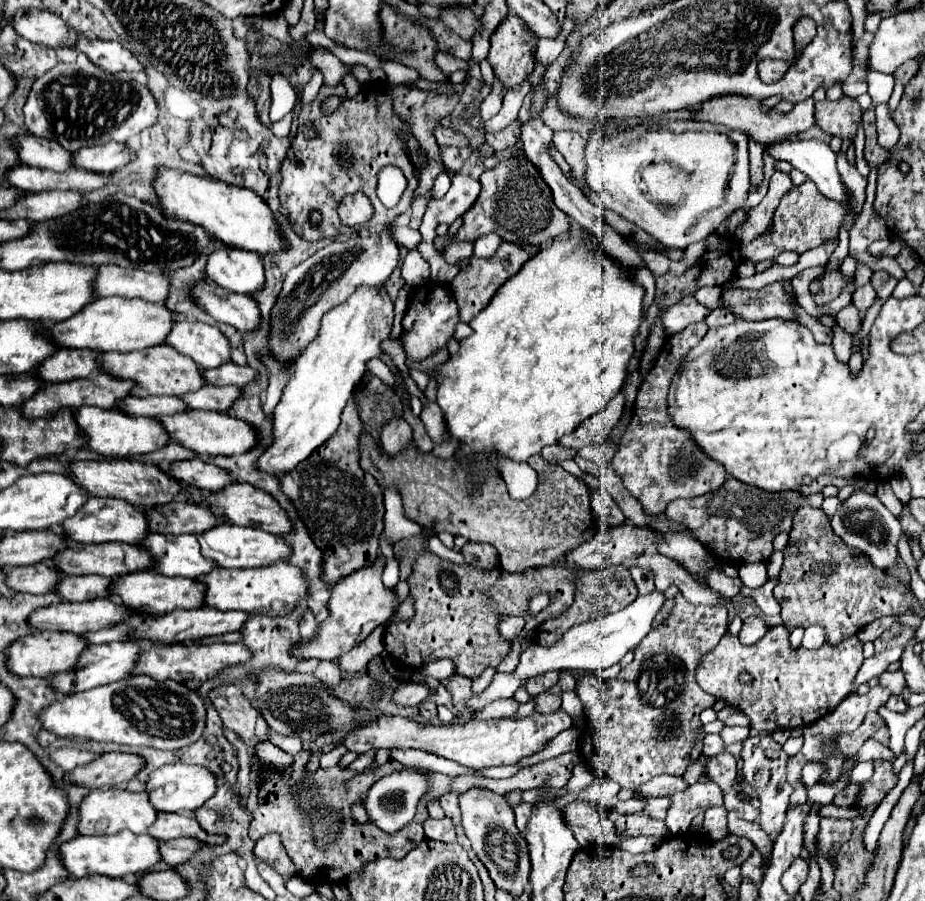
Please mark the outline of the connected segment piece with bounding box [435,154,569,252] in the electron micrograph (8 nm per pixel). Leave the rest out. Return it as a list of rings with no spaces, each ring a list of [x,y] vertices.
[[[523,154],[497,164],[495,168],[487,170],[481,176],[483,190],[477,198],[477,202],[463,214],[463,226],[455,236],[437,236],[435,248],[437,252],[443,252],[451,242],[475,242],[483,234],[495,232],[505,242],[513,242],[517,246],[521,244],[533,244],[543,246],[549,244],[553,238],[569,232],[569,216],[559,212],[551,200],[551,190],[539,176],[539,170],[525,160]]]

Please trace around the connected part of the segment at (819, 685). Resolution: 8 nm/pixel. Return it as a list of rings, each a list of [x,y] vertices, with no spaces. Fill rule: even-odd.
[[[783,624],[771,626],[767,634],[751,646],[743,646],[737,636],[725,634],[717,648],[703,656],[703,664],[699,664],[697,672],[699,686],[713,694],[715,700],[723,700],[725,708],[735,708],[745,714],[757,732],[805,728],[831,714],[853,690],[853,680],[863,664],[861,640],[853,634],[837,646],[825,642],[817,650],[807,650],[803,646],[793,648],[789,634]],[[741,672],[751,674],[753,682],[743,684],[739,680]]]

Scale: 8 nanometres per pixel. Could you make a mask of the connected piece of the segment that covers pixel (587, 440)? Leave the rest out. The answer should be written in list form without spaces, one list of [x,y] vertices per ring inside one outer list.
[[[623,390],[613,396],[613,400],[607,404],[605,410],[597,412],[595,416],[587,418],[579,428],[575,428],[571,434],[563,436],[559,440],[561,446],[565,448],[577,448],[577,446],[593,446],[593,444],[603,444],[613,430],[613,426],[619,422],[623,414],[623,404],[625,404],[625,394]]]

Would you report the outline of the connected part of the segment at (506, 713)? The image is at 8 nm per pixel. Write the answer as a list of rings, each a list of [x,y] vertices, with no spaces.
[[[511,698],[511,700],[497,700],[495,704],[489,704],[487,708],[483,708],[483,712],[479,712],[479,716],[475,716],[477,720],[485,720],[485,718],[513,718],[519,710],[519,704]]]

